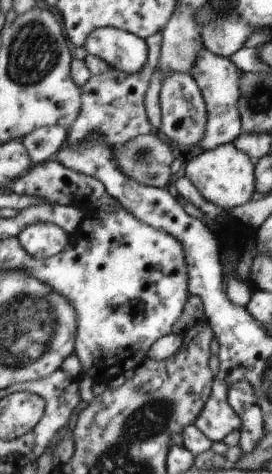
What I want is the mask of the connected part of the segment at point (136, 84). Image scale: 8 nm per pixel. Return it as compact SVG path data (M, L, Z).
M157 33L146 41L150 49L150 56L141 72L123 73L123 70L119 68L109 67L104 73L93 75L89 79L89 83L82 87L82 112L79 119L75 121L74 127L69 129L68 145L79 147L89 137L99 137L101 143L115 147L127 144L131 140L137 139L139 135L155 132L149 119L147 119L145 95L149 91L151 77L153 77L155 69L158 68L162 56L163 34Z

